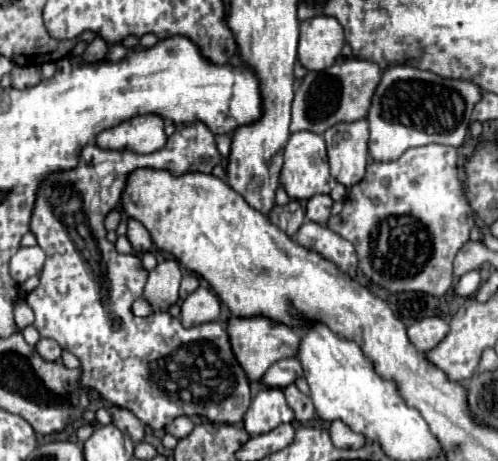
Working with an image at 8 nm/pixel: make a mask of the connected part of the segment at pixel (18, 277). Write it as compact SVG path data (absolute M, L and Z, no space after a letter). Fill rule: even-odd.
M39 245L35 247L21 247L13 257L11 257L11 277L15 283L25 283L29 277L39 275L45 263L45 253Z

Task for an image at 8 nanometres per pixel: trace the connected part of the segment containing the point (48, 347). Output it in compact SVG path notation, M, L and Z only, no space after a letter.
M39 339L37 345L35 345L37 353L45 359L45 361L55 361L55 359L61 359L61 347L57 341L53 339Z

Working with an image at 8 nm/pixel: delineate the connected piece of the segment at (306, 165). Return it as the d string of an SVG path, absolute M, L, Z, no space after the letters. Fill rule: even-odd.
M299 131L289 137L289 141L285 145L285 153L283 153L281 185L285 187L289 197L299 199L299 201L307 201L313 195L329 193L333 189L335 179L329 175L329 163L327 163L323 135L317 135L311 131Z

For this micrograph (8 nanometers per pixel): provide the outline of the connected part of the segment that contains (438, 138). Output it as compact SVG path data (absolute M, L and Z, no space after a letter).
M407 65L385 69L367 113L371 157L375 161L395 161L409 147L429 143L463 147L469 139L471 111L481 101L481 93L481 87L463 79L453 81Z

